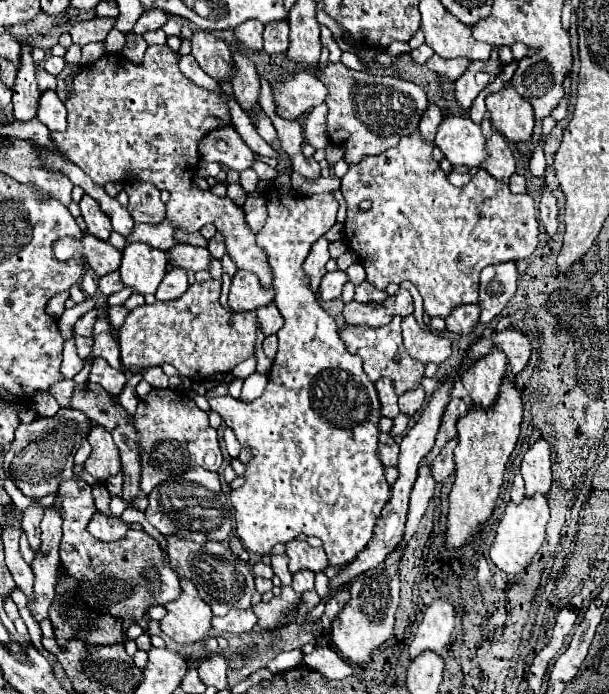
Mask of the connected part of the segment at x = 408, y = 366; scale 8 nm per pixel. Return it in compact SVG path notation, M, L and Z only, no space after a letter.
M396 315L392 319L392 323L384 325L384 327L348 327L348 325L340 325L340 339L348 345L350 353L356 353L362 357L364 361L364 371L368 373L368 377L372 377L372 381L378 381L378 377L392 377L394 385L396 385L396 393L402 395L404 391L416 389L420 385L420 379L424 375L424 365L412 357L408 357L404 343L402 343L402 329L400 329L402 317Z

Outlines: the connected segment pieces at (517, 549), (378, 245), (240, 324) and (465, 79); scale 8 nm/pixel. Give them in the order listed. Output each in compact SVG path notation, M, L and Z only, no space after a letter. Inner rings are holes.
M536 493L536 497L532 497L532 499L526 497L520 505L508 503L508 507L504 511L504 517L502 517L502 521L498 525L496 539L494 539L492 549L490 549L490 559L494 561L494 565L498 569L502 569L504 573L510 573L510 575L522 573L528 567L530 559L540 549L542 541L544 541L544 531L546 531L548 519L550 519L548 501L540 493Z
M414 133L412 137L402 137L400 143L394 147L394 149L388 149L380 155L374 155L374 157L364 157L364 161L360 161L360 165L354 165L348 169L348 173L342 177L342 195L346 199L346 205L348 205L348 215L346 215L346 223L344 223L344 237L348 241L348 247L354 251L354 255L358 255L362 267L366 269L366 279L368 283L374 287L374 289L380 289L380 291L386 291L386 287L390 283L402 283L402 281L410 281L418 287L422 299L424 299L424 311L430 315L430 317L440 317L440 319L446 319L452 315L452 311L460 305L470 305L470 303L478 303L478 287L480 287L480 271L486 267L486 265L496 265L496 263L504 263L504 261L520 261L520 259L526 259L530 257L536 247L538 247L538 215L536 215L536 203L534 199L528 195L528 193L522 193L522 195L514 195L508 185L496 181L488 171L480 169L468 185L464 187L454 187L446 175L438 169L438 161L432 159L432 149L434 145L424 145L424 141L420 141L420 135ZM368 199L372 203L370 211L362 211L360 209L360 203Z
M208 279L202 285L196 283L172 303L156 301L132 309L120 329L122 363L140 367L170 363L180 375L200 381L214 373L230 373L238 363L246 361L254 351L256 315L252 311L226 311L220 305L220 287L222 281Z
M492 49L488 61L472 61L466 73L460 79L456 79L454 97L456 97L456 105L462 111L470 111L476 95L498 77L498 67L500 67L500 59L496 49Z

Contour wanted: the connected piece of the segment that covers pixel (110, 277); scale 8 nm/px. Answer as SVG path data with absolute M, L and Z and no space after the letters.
M112 271L112 273L104 275L104 277L100 277L98 289L100 289L104 295L110 295L110 293L120 291L120 289L122 289L122 285L120 285L120 273L118 273L118 271Z

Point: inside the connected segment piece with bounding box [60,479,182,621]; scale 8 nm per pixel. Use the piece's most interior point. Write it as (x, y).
(111, 573)

